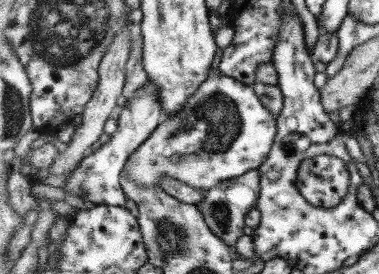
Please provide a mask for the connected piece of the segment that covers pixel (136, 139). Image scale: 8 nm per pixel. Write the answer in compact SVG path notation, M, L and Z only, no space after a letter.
M152 80L148 81L130 100L120 101L119 111L117 111L117 131L110 136L110 139L102 145L98 150L88 154L87 158L81 165L71 173L67 178L64 190L74 196L81 197L84 201L88 200L96 205L108 206L126 206L127 194L121 185L121 174L127 164L130 156L142 144L145 143L152 133L161 125L164 117L162 101L159 98L159 90L161 88Z

